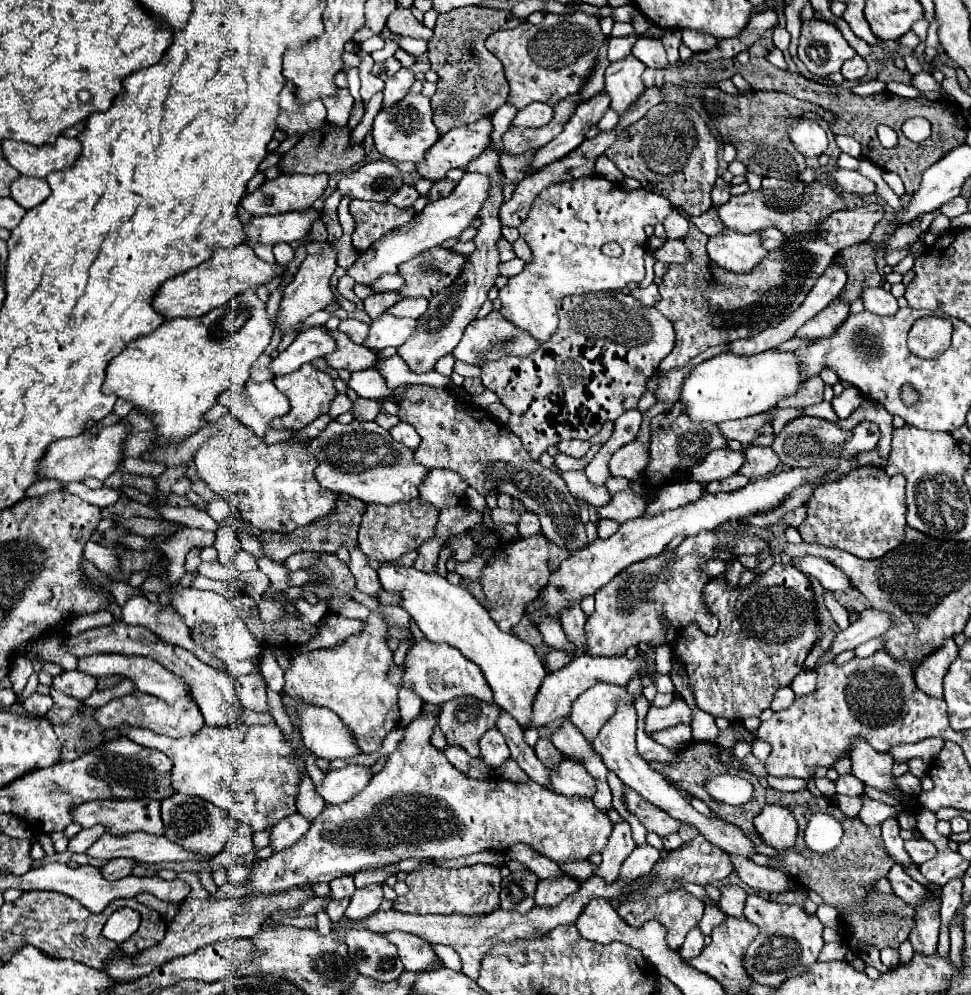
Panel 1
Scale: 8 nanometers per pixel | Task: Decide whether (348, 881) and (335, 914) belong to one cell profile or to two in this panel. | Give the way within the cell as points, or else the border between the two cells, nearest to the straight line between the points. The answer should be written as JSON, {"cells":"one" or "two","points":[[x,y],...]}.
{"cells":"two","points":[[331,899],[339,900],[344,898],[351,898]]}

